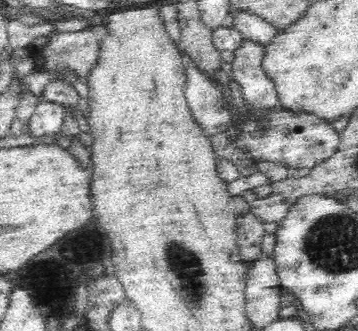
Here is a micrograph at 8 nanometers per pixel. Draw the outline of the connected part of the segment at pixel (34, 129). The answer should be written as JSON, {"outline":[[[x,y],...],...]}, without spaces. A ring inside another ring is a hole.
{"outline":[[[43,99],[37,104],[25,132],[31,136],[47,136],[46,134],[60,131],[64,122],[65,114],[71,110],[69,105]]]}

